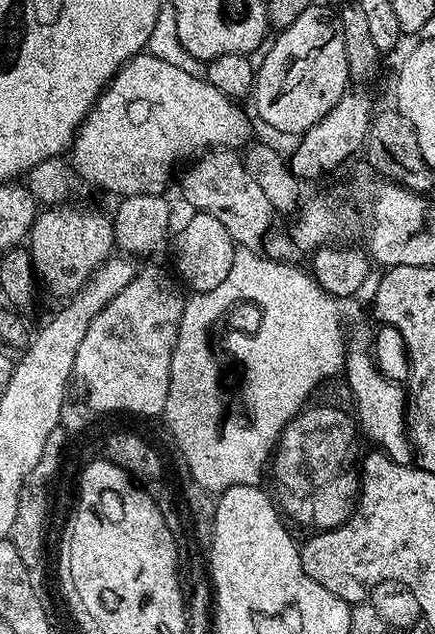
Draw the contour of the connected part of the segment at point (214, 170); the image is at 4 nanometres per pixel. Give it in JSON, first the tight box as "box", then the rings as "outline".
{"box":[182,149,276,251],"outline":[[[210,149],[187,167],[190,168],[182,175],[182,195],[194,206],[193,210],[216,217],[238,247],[258,251],[274,223],[276,212],[259,182],[245,167],[243,156],[234,149]]]}

